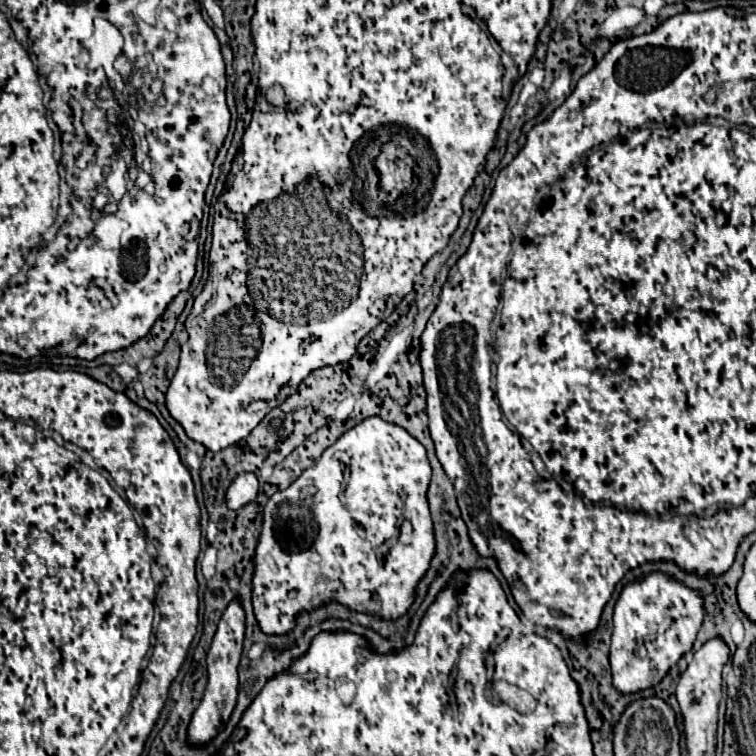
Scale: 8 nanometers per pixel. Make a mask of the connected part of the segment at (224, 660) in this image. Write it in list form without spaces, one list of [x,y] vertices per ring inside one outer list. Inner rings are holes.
[[[233,599],[223,611],[223,617],[217,625],[217,633],[213,637],[211,649],[207,653],[209,681],[207,681],[207,689],[201,699],[201,705],[193,713],[193,719],[189,725],[189,743],[193,745],[205,745],[217,735],[221,721],[229,721],[229,715],[237,703],[237,685],[239,685],[237,667],[241,659],[241,649],[243,649],[243,635],[245,635],[245,611],[241,607],[241,601]]]

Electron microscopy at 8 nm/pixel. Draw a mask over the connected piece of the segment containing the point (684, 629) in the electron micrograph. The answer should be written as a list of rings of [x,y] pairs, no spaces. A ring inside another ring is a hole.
[[[655,571],[639,581],[627,583],[613,611],[609,661],[615,689],[619,693],[637,693],[659,683],[681,655],[691,651],[703,617],[705,607],[699,591],[679,583],[667,573]]]

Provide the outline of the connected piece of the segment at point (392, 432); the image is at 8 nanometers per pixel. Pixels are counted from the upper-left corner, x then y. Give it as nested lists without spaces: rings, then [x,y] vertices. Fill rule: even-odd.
[[[369,417],[363,423],[349,429],[347,433],[343,433],[329,449],[325,449],[325,453],[319,457],[319,461],[313,467],[303,471],[303,475],[293,485],[289,485],[283,491],[277,491],[273,497],[269,497],[269,501],[265,505],[263,533],[259,537],[259,545],[257,545],[255,575],[253,575],[253,609],[255,609],[255,617],[259,621],[259,627],[265,633],[287,633],[293,629],[295,615],[299,611],[309,611],[329,599],[337,599],[339,603],[347,605],[349,609],[355,609],[361,613],[375,613],[385,619],[397,619],[403,613],[407,613],[407,609],[415,597],[415,587],[417,587],[419,579],[425,575],[425,571],[429,569],[429,561],[435,553],[435,535],[433,535],[433,523],[431,523],[429,505],[427,505],[429,481],[431,481],[431,467],[427,461],[425,447],[417,439],[413,439],[405,429],[401,429],[399,425],[389,425],[381,417]],[[291,535],[293,535],[293,549],[291,547],[287,549],[281,545],[281,541],[291,539]]]

